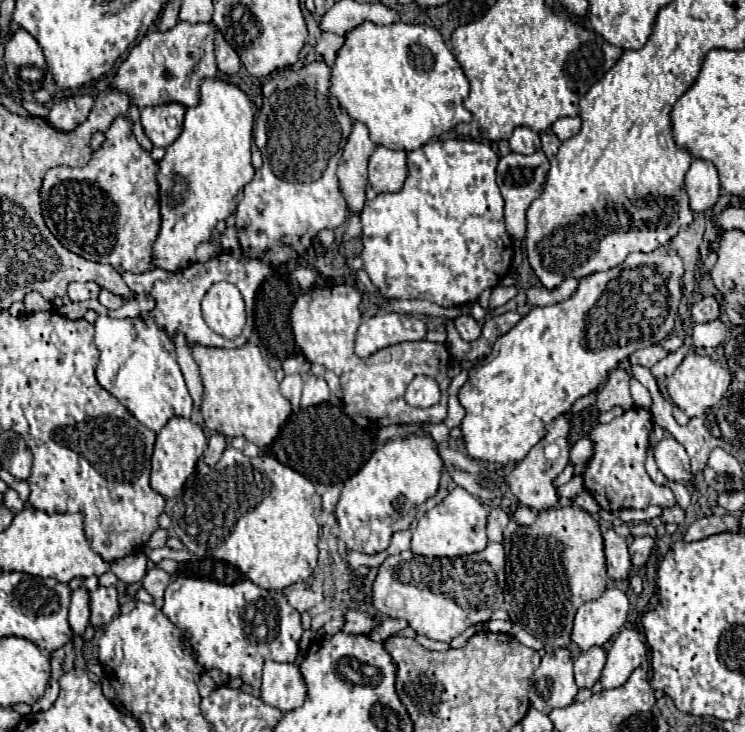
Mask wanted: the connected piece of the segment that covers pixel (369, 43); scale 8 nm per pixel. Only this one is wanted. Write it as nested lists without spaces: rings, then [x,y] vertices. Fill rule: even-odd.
[[[362,22],[346,34],[346,40],[336,54],[336,62],[330,72],[330,94],[338,98],[340,106],[354,122],[362,122],[376,144],[390,150],[416,150],[428,140],[450,132],[460,122],[470,122],[472,114],[464,108],[464,98],[468,96],[468,80],[444,44],[442,34],[424,24],[404,24],[394,22],[388,26],[378,26],[372,22]]]

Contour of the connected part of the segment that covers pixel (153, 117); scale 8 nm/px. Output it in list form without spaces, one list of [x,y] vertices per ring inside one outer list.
[[[162,104],[154,108],[144,108],[140,122],[154,146],[170,146],[184,124],[186,108],[182,104]]]

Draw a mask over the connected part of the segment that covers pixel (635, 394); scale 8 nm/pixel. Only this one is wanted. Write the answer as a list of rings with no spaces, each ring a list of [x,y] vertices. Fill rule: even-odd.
[[[632,380],[630,382],[630,392],[632,392],[632,400],[634,400],[634,406],[642,406],[642,408],[648,408],[650,404],[650,398],[648,398],[648,390],[638,382],[638,380]]]

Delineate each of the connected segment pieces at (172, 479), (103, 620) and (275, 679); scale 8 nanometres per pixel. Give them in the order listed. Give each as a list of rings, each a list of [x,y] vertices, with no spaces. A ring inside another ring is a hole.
[[[178,416],[168,420],[168,424],[158,432],[154,454],[152,454],[152,472],[150,472],[152,490],[162,494],[164,498],[174,498],[182,490],[188,476],[195,472],[196,464],[206,446],[208,440],[202,432],[202,426],[194,424],[188,418],[178,418]]]
[[[100,586],[98,590],[90,592],[90,624],[94,628],[98,626],[106,626],[114,614],[118,612],[118,592],[116,588],[104,588]]]
[[[268,660],[262,670],[260,700],[280,708],[282,712],[290,712],[302,706],[306,700],[306,686],[300,670],[294,664]]]

